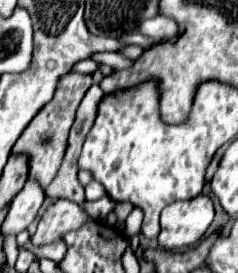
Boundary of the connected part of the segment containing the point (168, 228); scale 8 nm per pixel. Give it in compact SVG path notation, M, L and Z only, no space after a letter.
M206 194L166 206L160 216L158 244L168 250L196 244L214 220L214 206Z

